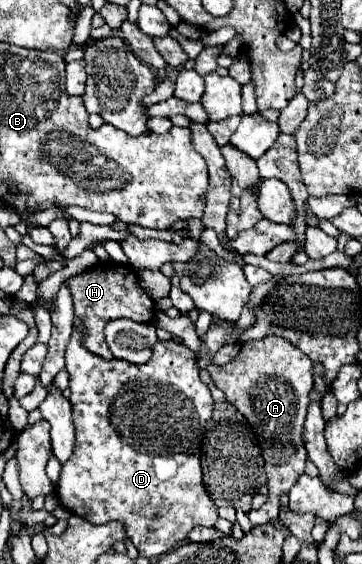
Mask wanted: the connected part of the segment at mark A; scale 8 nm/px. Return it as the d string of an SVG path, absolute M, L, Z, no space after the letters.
M265 337L259 341L243 343L237 359L233 359L227 365L209 365L207 371L211 373L215 385L227 395L227 401L231 405L235 405L237 411L243 413L243 417L249 421L249 425L257 433L261 453L265 459L269 501L261 509L249 511L247 517L251 521L251 527L255 527L259 523L261 525L269 523L279 515L279 495L287 493L297 483L297 479L303 475L303 469L305 469L307 451L301 443L301 431L303 431L303 423L305 423L305 415L307 415L307 407L309 407L309 391L313 389L313 363L305 353L301 353L289 341L285 341L281 337Z

